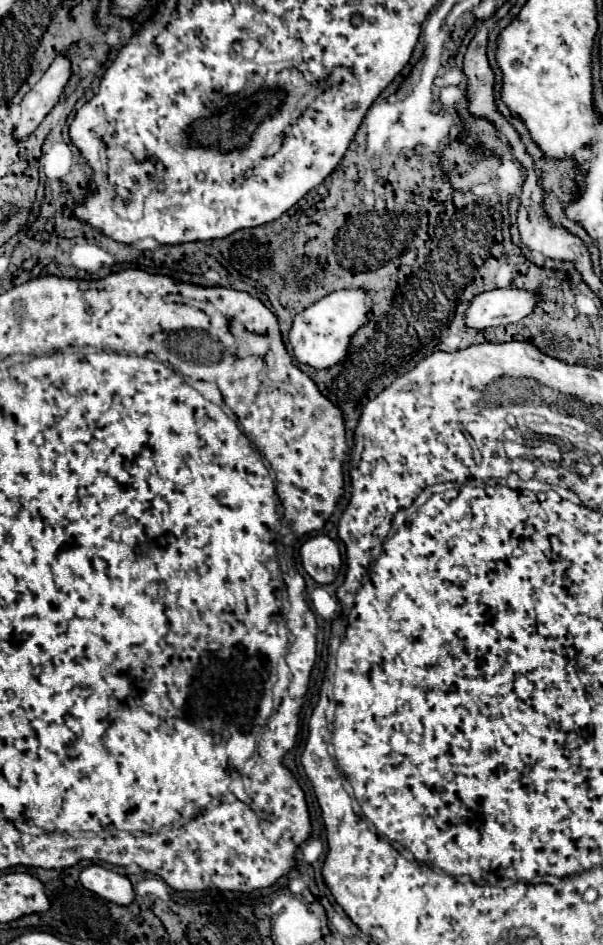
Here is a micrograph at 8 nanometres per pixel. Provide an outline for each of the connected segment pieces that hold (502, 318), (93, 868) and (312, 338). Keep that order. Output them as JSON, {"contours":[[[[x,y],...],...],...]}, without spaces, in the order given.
{"contours":[[[[501,288],[501,290],[489,290],[479,294],[467,314],[465,322],[471,328],[489,328],[489,326],[501,326],[519,322],[521,318],[529,316],[535,306],[541,302],[539,292],[531,290],[519,290],[519,288]]],[[[91,864],[83,868],[81,884],[93,894],[117,906],[129,906],[135,900],[135,890],[133,884],[127,880],[127,876],[107,870],[99,864]]],[[[345,288],[321,298],[303,314],[297,314],[289,334],[293,356],[299,362],[319,370],[339,364],[347,356],[353,334],[359,330],[359,326],[363,326],[363,322],[367,322],[369,304],[371,298],[365,288]]]]}

